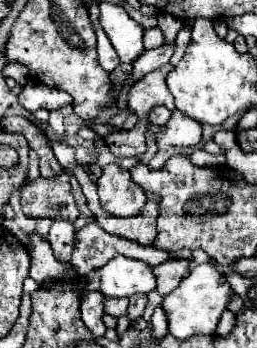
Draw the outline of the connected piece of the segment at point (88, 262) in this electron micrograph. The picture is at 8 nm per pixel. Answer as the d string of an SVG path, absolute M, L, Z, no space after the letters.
M90 222L82 230L78 230L74 238L74 250L70 264L76 268L80 276L86 276L92 270L104 266L108 260L112 260L118 254L144 260L144 262L152 262L152 266L162 264L172 258L170 252L158 250L154 246L140 246L136 242L128 242L126 238L112 236L100 230L96 222Z

